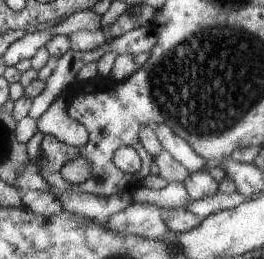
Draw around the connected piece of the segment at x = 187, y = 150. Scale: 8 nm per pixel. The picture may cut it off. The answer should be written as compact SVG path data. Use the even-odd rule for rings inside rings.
M155 123L154 131L156 139L160 142L165 154L170 155L176 163L187 169L188 174L204 170L206 160L196 155L184 139L180 139L178 135L174 135L170 127L166 127L164 123Z

